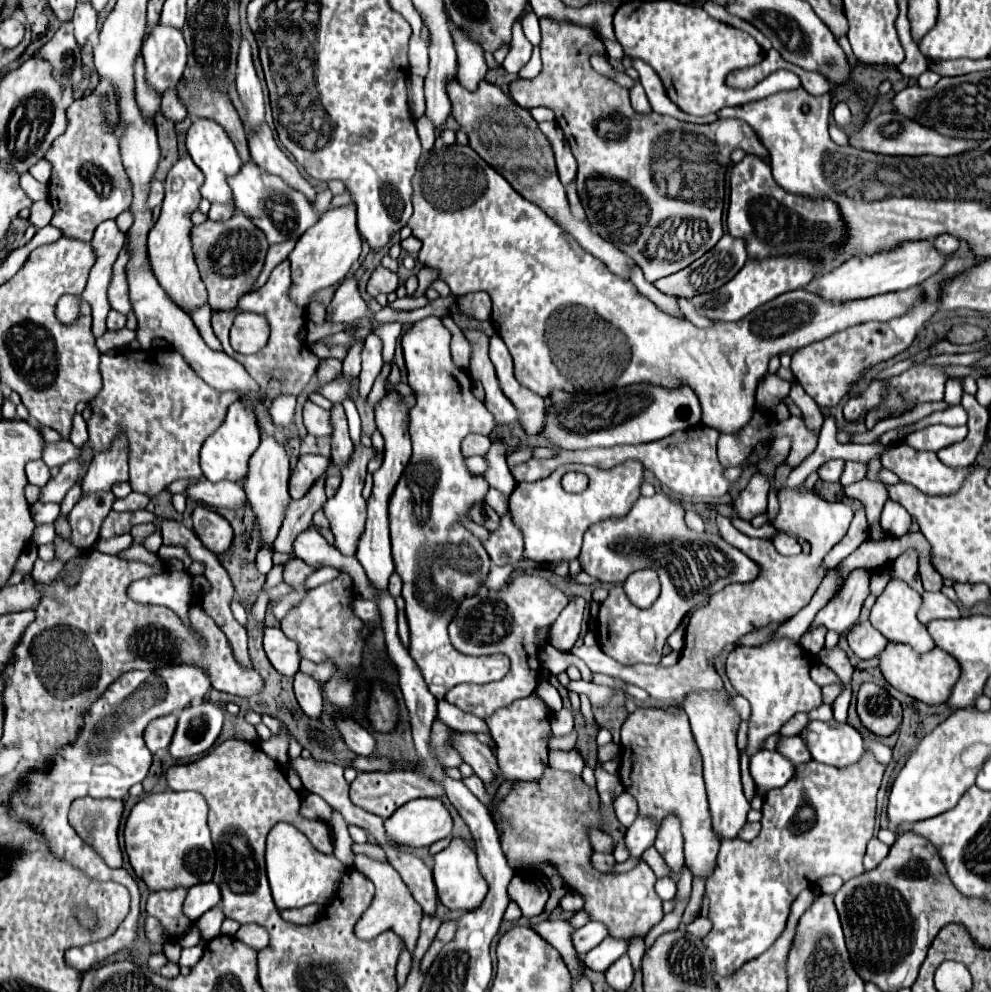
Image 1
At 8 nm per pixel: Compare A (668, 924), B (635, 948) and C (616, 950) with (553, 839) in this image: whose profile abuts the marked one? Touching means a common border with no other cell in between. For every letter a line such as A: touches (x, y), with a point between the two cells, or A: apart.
A: touches (654, 925)
B: touches (633, 938)
C: touches (619, 938)

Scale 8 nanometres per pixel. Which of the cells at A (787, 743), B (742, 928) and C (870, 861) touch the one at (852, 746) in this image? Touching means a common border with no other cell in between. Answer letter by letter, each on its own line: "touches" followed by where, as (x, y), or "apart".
A: touches (806, 747)
B: touches (839, 766)
C: apart

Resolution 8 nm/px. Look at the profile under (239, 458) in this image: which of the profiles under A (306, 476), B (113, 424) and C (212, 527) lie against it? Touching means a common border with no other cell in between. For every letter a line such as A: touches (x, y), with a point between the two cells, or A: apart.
A: apart
B: touches (210, 436)
C: apart

